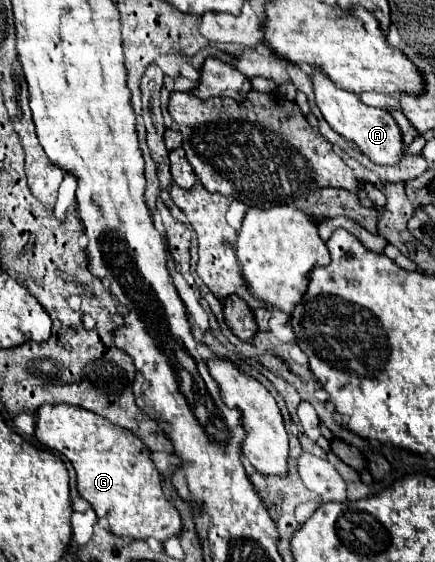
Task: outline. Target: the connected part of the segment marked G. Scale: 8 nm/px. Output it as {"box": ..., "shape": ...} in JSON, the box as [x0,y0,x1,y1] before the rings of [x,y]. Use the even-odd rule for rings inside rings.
{"box":[35,405,181,541],"shape":[[[41,405],[37,411],[37,423],[35,423],[35,437],[41,445],[59,451],[65,455],[77,473],[77,483],[79,483],[79,495],[91,503],[93,511],[97,513],[99,519],[107,519],[109,529],[117,537],[133,537],[133,539],[149,539],[155,537],[157,541],[165,541],[173,535],[179,533],[181,529],[181,517],[177,509],[171,505],[171,501],[165,499],[163,489],[161,489],[161,477],[159,471],[155,469],[153,461],[149,459],[149,449],[127,429],[113,425],[105,417],[81,409],[77,405]]]}

